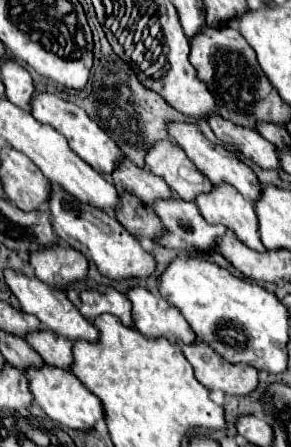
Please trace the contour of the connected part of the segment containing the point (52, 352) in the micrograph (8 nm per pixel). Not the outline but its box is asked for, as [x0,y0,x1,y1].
[26,329,72,369]

